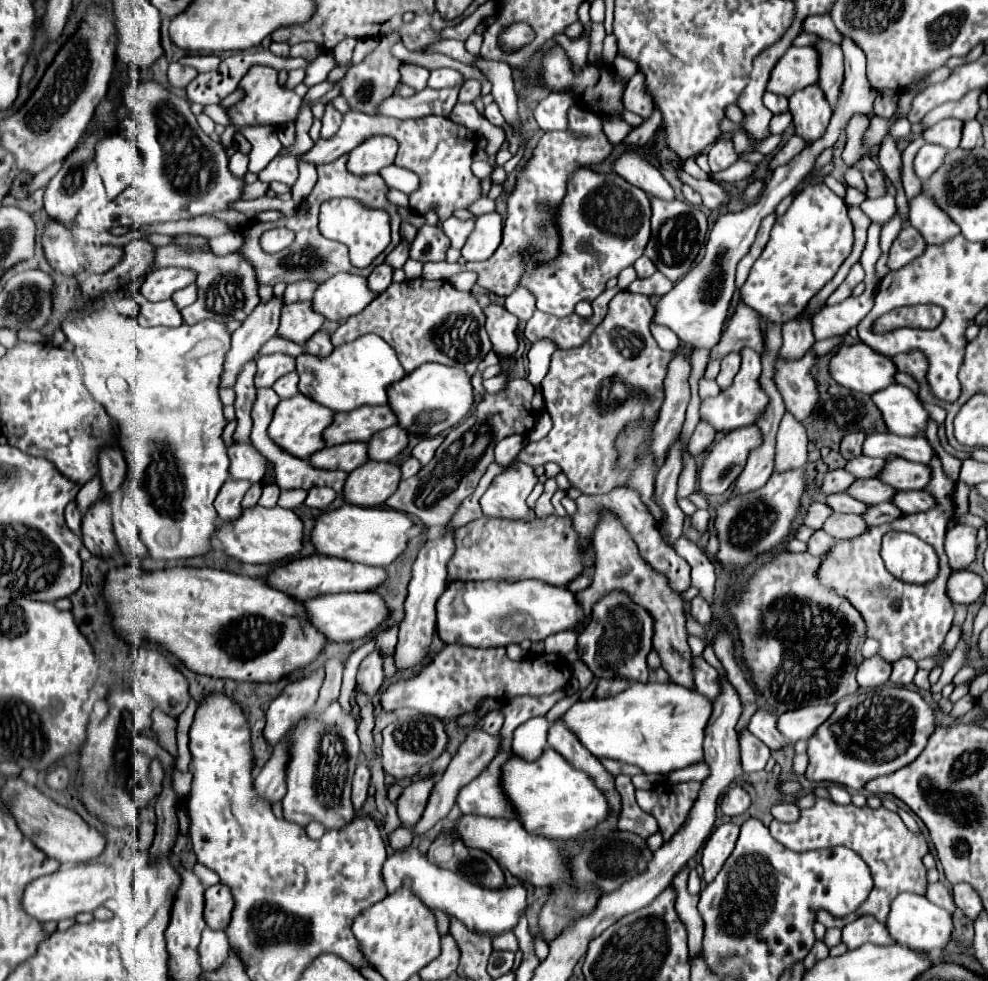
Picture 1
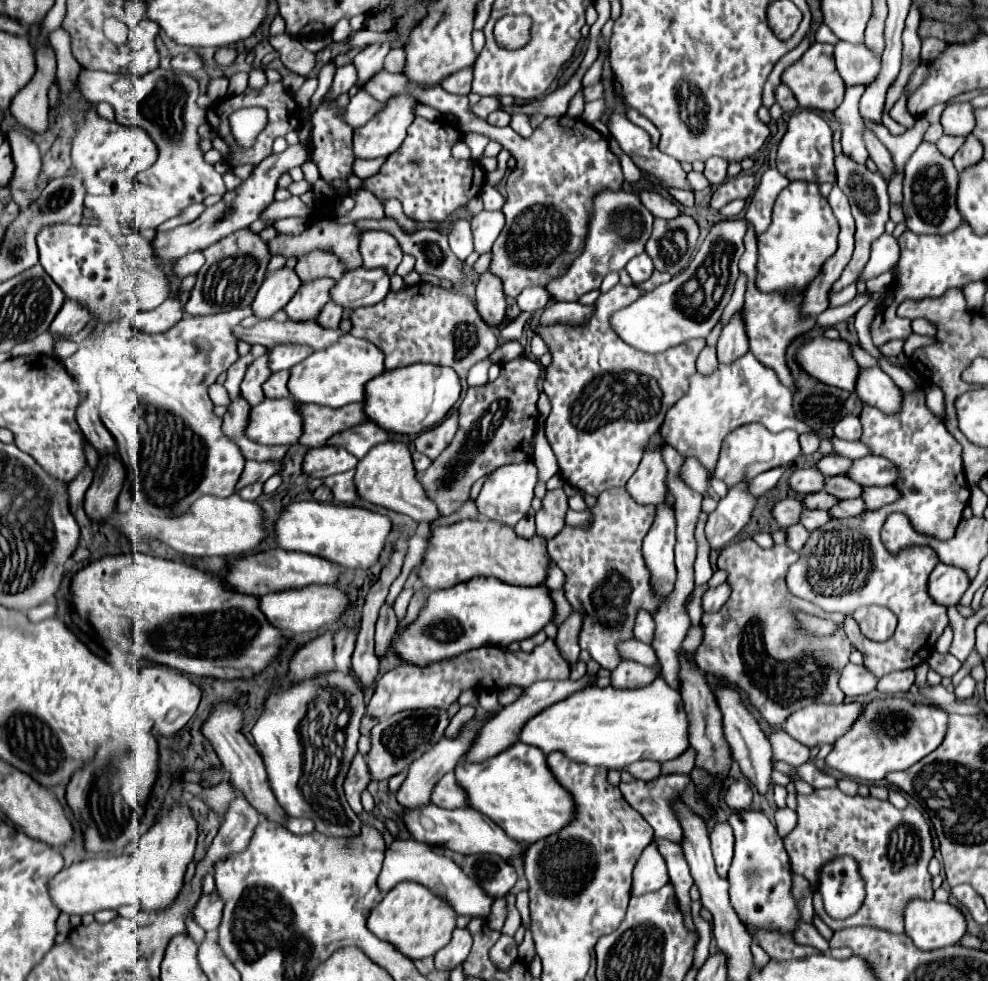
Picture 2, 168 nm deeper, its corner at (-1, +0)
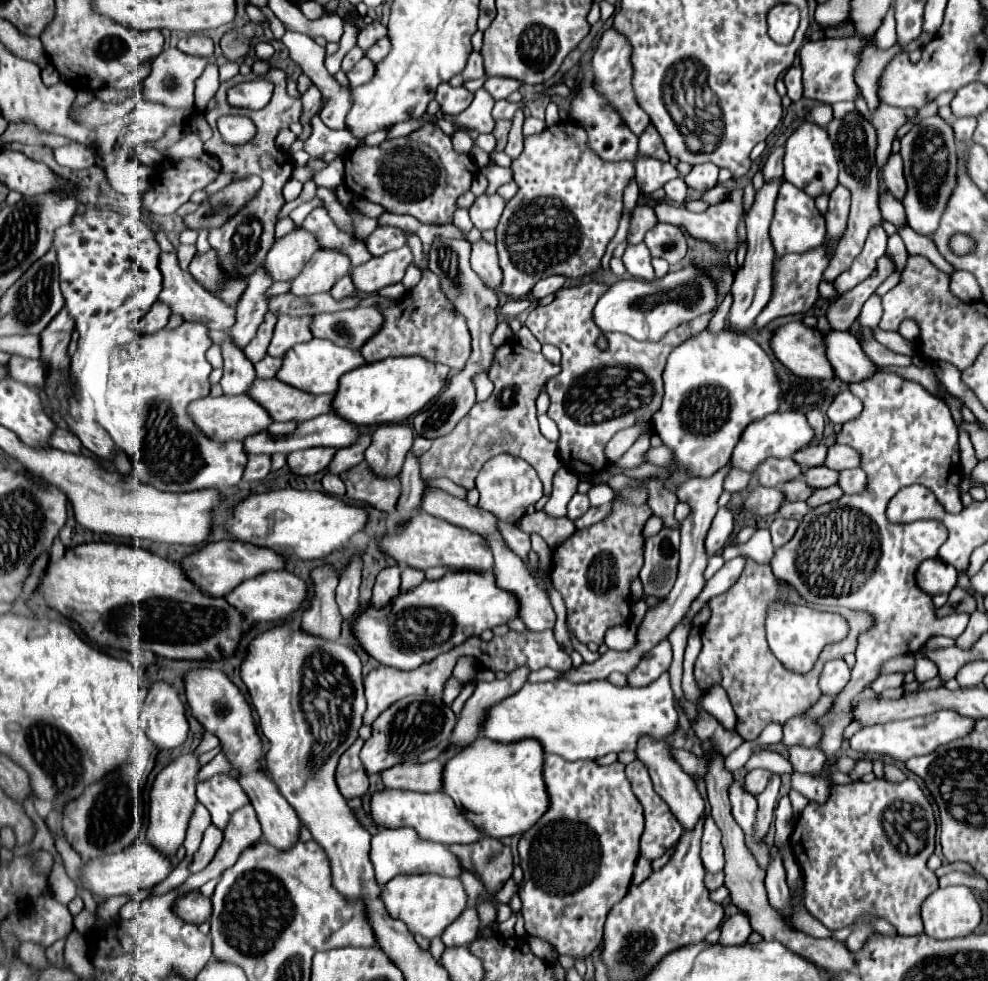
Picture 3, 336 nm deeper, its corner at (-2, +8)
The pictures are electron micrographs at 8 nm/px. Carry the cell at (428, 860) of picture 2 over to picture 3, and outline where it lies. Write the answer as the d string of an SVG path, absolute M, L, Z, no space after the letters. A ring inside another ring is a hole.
M383 828L371 838L371 862L375 868L375 878L379 886L385 886L391 878L399 874L441 874L451 878L461 878L461 862L447 850L447 846L429 842L417 836L413 828Z

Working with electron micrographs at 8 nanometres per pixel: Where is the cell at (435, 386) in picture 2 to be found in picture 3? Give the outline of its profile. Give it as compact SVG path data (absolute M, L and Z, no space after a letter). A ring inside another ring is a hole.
M399 356L367 364L341 376L341 388L335 394L337 414L359 426L403 422L405 418L419 414L431 400L437 398L437 394L445 390L449 372L449 366L421 356Z

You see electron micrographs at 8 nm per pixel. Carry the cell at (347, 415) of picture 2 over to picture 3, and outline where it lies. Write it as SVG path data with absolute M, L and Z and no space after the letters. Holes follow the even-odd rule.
M255 380L253 390L249 390L251 398L257 398L273 414L275 422L295 422L303 424L321 414L333 412L333 394L315 396L293 386L285 386L285 382L271 380L259 382Z

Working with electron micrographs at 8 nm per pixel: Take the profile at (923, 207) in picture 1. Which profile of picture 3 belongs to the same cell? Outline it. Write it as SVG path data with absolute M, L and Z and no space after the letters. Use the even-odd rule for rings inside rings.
M929 116L913 126L901 140L901 158L905 162L907 194L903 198L907 224L917 232L931 236L947 208L947 202L957 186L957 144L951 126L939 116Z

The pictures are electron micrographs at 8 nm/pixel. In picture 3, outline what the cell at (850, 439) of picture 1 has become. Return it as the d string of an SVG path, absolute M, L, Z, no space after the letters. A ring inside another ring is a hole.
M845 390L845 394L839 394L835 400L833 400L833 406L829 406L827 410L827 416L833 424L845 424L849 420L855 420L859 418L861 414L861 400L855 398L849 390Z

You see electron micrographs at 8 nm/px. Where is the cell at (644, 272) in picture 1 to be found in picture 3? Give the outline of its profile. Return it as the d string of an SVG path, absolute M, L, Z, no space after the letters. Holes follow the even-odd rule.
M641 242L637 246L629 246L623 256L623 264L627 272L633 278L643 278L643 280L653 280L653 266L651 266L651 254L649 248Z

